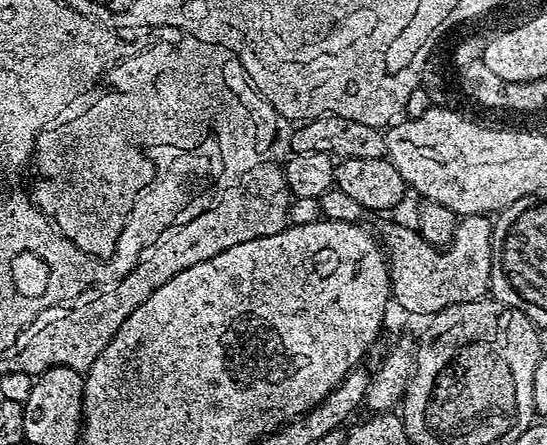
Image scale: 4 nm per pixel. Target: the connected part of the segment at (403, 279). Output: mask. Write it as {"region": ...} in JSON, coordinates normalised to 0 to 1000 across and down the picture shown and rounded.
{"region":[[[856,481],[837,490],[830,537],[812,555],[792,553],[775,539],[755,506],[733,508],[728,499],[706,499],[695,524],[695,551],[706,573],[713,600],[713,647],[718,676],[728,679],[735,697],[750,706],[801,706],[815,688],[843,679],[887,672],[896,647],[899,620],[899,521],[903,519],[898,492],[885,481]]]}

